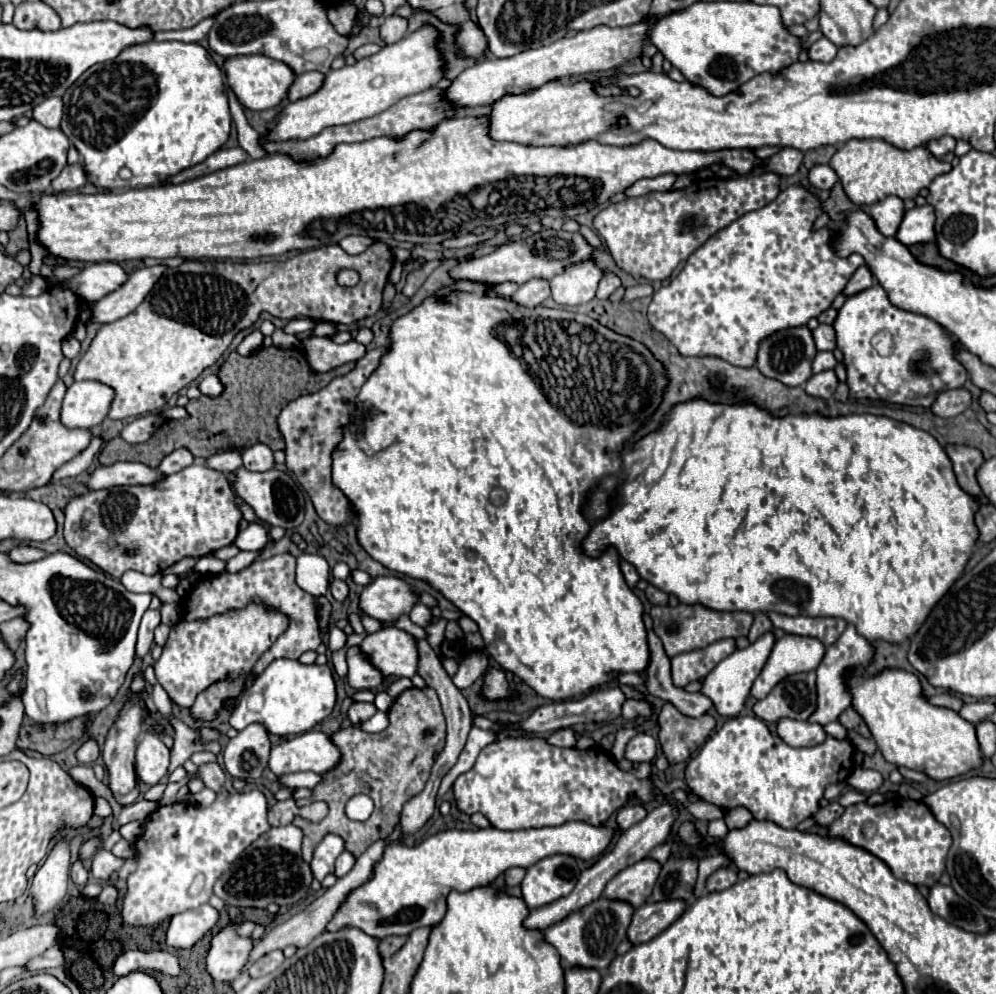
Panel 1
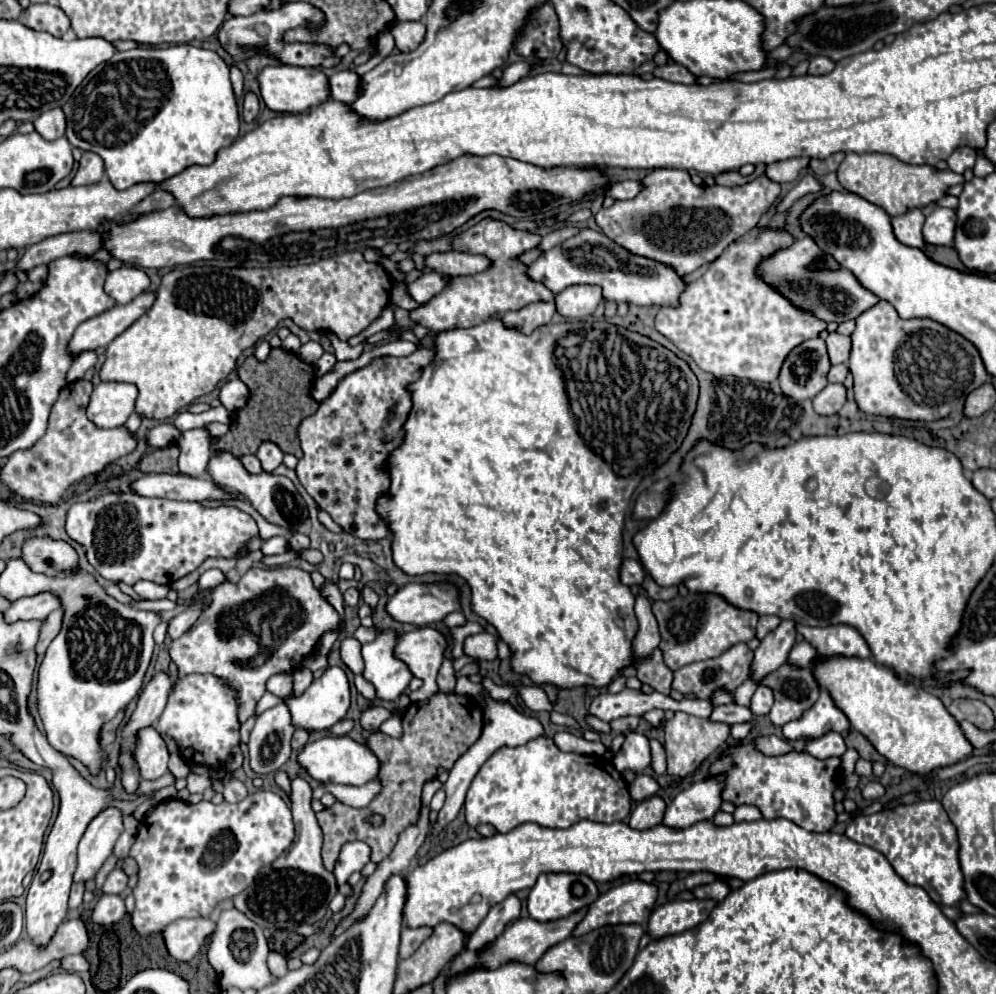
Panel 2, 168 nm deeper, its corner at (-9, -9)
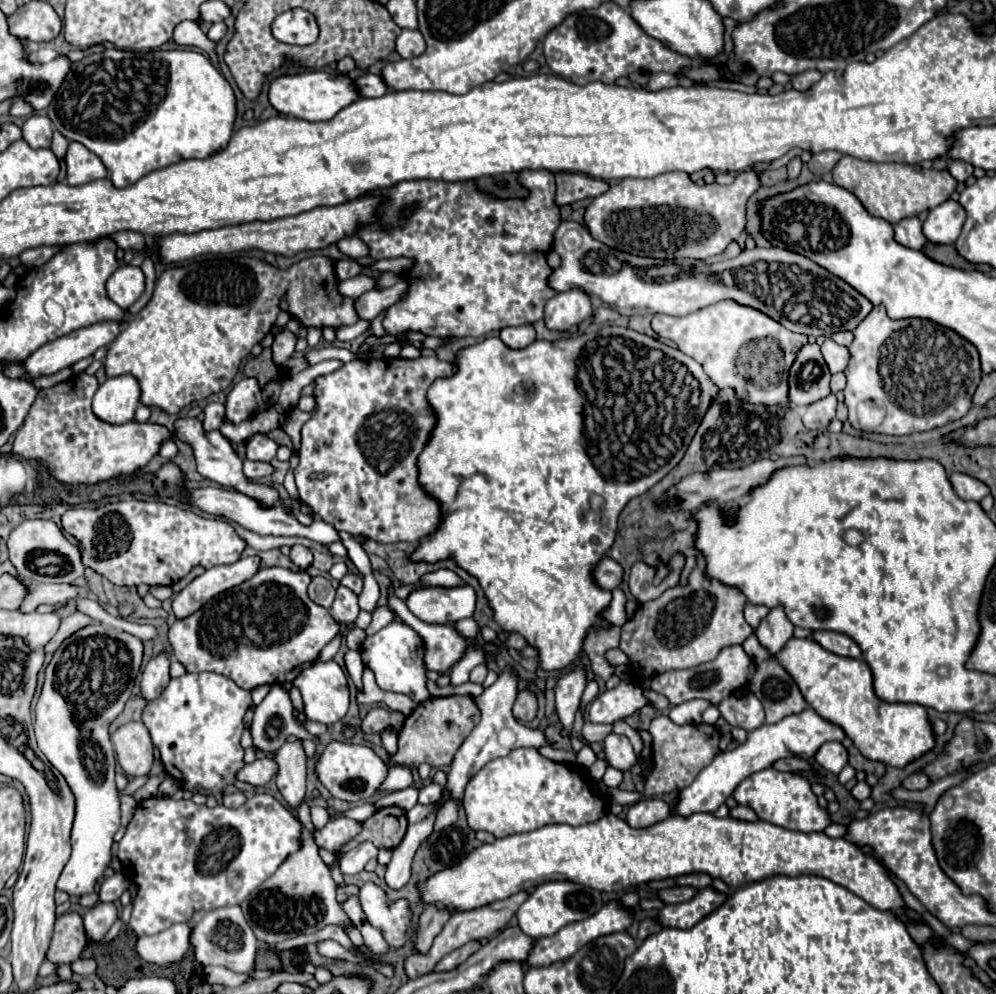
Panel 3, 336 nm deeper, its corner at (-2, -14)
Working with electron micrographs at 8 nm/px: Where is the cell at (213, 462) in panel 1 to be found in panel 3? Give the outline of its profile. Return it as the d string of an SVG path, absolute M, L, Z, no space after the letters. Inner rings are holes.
M245 460L243 462L243 472L247 478L251 480L259 480L259 478L265 478L265 476L271 476L273 474L273 466L267 464L267 462L253 462L253 460Z

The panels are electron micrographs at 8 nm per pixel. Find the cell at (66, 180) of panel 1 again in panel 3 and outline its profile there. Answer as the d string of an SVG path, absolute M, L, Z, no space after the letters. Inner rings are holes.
M69 142L65 162L67 162L67 182L71 186L87 184L91 180L109 176L99 156L93 156L93 152L89 152L83 144L77 144L77 142Z

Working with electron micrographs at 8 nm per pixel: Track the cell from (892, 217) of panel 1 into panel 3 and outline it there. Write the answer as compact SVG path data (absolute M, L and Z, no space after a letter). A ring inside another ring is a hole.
M905 218L905 220L897 222L893 228L895 228L895 240L907 248L921 250L927 244L925 234L921 232L921 220L919 218Z

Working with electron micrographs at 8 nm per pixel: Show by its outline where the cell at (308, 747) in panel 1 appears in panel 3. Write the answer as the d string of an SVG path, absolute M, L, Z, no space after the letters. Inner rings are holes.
M331 742L317 762L319 780L333 794L333 798L341 798L345 802L355 802L355 804L369 802L377 794L379 786L387 778L387 770L389 766L369 746L347 744L347 742Z

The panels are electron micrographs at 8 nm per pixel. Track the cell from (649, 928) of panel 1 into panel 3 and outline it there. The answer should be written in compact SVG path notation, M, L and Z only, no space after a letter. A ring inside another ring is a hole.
M713 886L703 888L687 902L681 904L669 904L661 910L659 922L669 928L693 928L699 920L703 920L707 914L711 914L715 908L725 904L727 894L717 892Z

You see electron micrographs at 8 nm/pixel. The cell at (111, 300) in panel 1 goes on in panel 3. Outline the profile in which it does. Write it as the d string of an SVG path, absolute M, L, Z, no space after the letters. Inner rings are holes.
M99 322L99 324L93 324L93 326L89 326L89 328L81 328L81 330L75 330L75 332L71 332L71 334L67 334L67 336L61 336L61 338L57 338L55 342L47 342L47 344L43 344L41 348L37 348L27 360L25 360L25 364L23 364L23 368L25 368L25 380L35 380L35 378L39 378L39 376L49 376L49 374L55 374L55 372L59 372L59 370L63 370L63 368L69 368L69 366L73 366L75 362L79 362L81 358L87 358L87 356L91 356L97 348L101 348L101 346L109 346L113 340L115 340L115 336L119 334L119 330L121 330L121 324L119 322Z

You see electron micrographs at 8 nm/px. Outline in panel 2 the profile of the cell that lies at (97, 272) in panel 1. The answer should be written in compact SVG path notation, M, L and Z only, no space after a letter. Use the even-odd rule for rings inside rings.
M120 267L108 273L104 281L106 295L110 295L116 303L130 303L148 287L150 287L148 275L136 267Z

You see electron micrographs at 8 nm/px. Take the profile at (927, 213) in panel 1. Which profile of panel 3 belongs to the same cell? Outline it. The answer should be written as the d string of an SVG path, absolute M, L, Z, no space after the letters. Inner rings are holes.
M945 200L937 208L929 210L929 218L923 222L923 234L935 244L953 244L965 222L965 208L955 200Z

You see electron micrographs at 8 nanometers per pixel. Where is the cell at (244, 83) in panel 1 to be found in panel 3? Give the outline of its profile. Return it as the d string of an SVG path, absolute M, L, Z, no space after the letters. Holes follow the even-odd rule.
M303 72L295 76L279 76L269 86L269 102L287 116L303 118L309 122L331 120L339 110L349 106L351 102L359 100L361 94L357 92L357 84L347 74L329 74L329 72Z

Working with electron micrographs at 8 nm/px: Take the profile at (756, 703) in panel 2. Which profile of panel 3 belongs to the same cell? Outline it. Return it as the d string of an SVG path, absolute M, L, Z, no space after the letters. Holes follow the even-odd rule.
M749 694L745 698L735 698L735 696L729 696L725 698L721 704L719 704L719 710L723 714L723 718L733 726L733 728L743 728L747 732L759 728L763 722L765 722L765 712L763 712L763 706L761 702L755 698L755 694Z

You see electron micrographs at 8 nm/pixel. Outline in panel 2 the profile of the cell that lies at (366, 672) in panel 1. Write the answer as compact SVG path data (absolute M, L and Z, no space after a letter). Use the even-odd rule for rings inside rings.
M394 631L378 633L378 637L372 643L362 645L362 657L364 657L364 679L374 685L376 697L384 701L398 699L412 679L412 673L408 667L398 661L392 653L392 647L396 643Z

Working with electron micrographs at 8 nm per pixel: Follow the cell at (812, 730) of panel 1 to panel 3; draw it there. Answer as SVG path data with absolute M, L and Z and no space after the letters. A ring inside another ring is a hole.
M825 742L817 756L815 756L817 764L823 766L825 770L833 772L833 774L839 774L839 770L847 764L849 760L849 754L847 754L847 748L841 744L841 742Z

